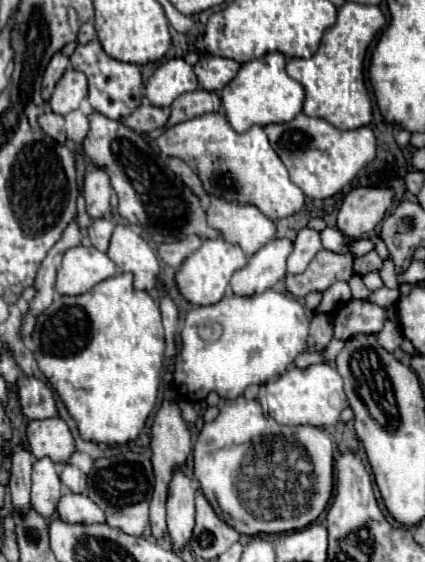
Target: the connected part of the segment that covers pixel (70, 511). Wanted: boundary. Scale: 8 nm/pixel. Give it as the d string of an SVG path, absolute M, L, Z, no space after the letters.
M65 493L59 499L57 513L69 523L103 523L105 513L83 493Z

